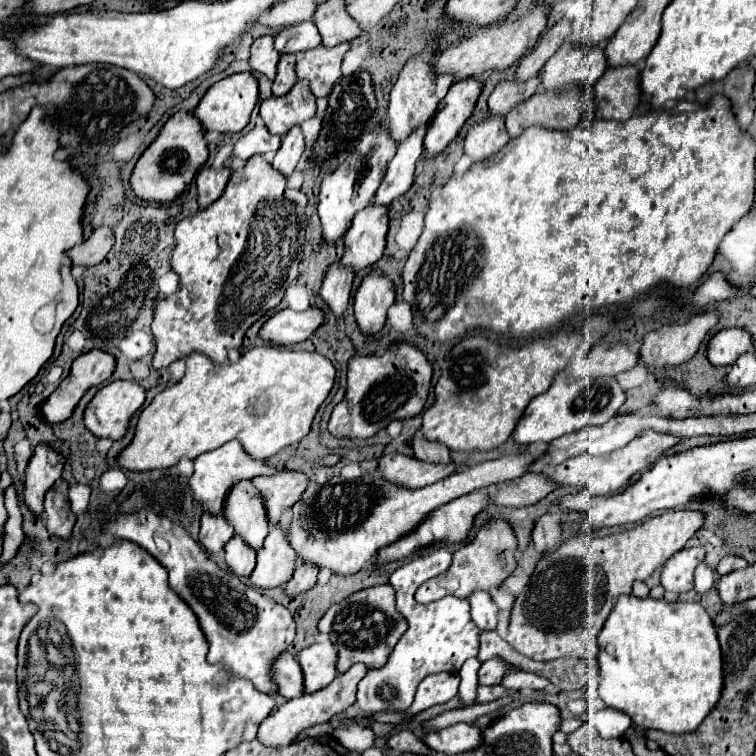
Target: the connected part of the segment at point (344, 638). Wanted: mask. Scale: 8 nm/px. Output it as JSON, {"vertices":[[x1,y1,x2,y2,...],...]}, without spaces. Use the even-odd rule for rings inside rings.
{"vertices":[[390,584,372,586,348,596,340,604,334,604,318,622,318,630,328,634,332,644,338,648,340,672,346,672,356,662,368,664,368,668,382,668,406,628,408,624,404,616,394,608,394,588]]}

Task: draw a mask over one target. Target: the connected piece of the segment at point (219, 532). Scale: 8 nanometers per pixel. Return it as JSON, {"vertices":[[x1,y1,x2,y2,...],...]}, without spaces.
{"vertices":[[202,514,200,520,200,532,198,542,208,554,216,554,222,550,222,546,232,538,232,526,224,520,222,514]]}

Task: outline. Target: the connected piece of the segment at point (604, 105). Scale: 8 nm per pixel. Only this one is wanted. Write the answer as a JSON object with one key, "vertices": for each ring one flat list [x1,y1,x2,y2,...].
{"vertices":[[608,68,604,76,594,85,595,103,600,116,596,118,608,118,608,120,628,120,634,112,634,108,640,104,640,88,638,88,638,68]]}

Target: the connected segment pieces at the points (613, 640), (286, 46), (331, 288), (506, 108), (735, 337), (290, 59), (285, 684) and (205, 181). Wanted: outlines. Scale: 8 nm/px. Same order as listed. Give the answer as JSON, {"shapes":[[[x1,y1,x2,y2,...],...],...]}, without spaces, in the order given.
{"shapes":[[[620,596,602,632,596,636,596,644,600,644,598,694,606,706,628,714,632,724,638,728,662,730,668,734,694,732,702,724,704,716,708,716,708,712,712,712,720,700,720,692,724,688,722,650,716,636,716,626,700,604,668,604,664,598,654,600,650,596]],[[312,20,286,26,274,40,274,48,280,54,296,54,310,48,316,48,322,42,320,32]],[[334,262,328,268,328,274,322,282,320,296,328,304,330,312,336,316,336,320,340,320,346,314,348,300,350,300,352,278,354,278,354,274,352,274,350,268,342,268,338,262]],[[534,76,528,82,520,84,516,80,512,82,502,82,494,88,494,92,488,98,488,108,490,114,494,116,506,116,512,108,516,108,518,104,526,102,530,96,534,96,540,88,540,78]],[[726,328,708,342,708,360,714,366,730,366,752,348,752,334,744,328]],[[282,56,280,58,280,62,278,62,278,74,276,74,274,86,272,86,274,96,284,96,296,84,298,76,296,76,294,66,296,66,296,56]],[[284,652,274,664,274,680,280,686,280,694,284,698,298,698,304,694,304,674,300,664,296,664,294,656]],[[202,168,196,178,196,188,198,188,198,206,200,210,210,206,214,200,218,200,226,188,226,182,230,178,228,168,212,170,212,168]]]}

